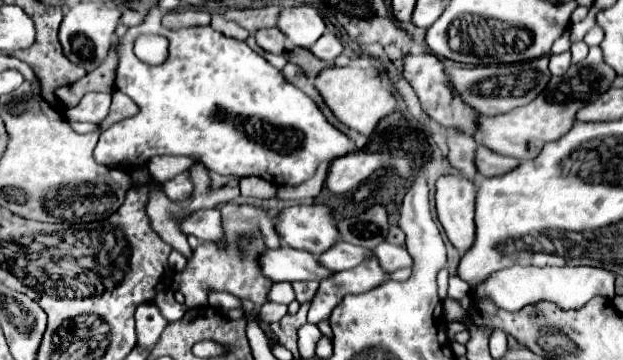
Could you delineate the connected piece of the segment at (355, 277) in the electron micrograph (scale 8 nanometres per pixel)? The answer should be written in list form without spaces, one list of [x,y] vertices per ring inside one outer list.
[[[369,257],[363,265],[357,265],[349,271],[333,273],[319,283],[319,289],[311,301],[309,309],[309,323],[319,323],[321,319],[329,319],[333,307],[347,295],[347,293],[363,293],[387,279],[385,271],[379,267],[377,259]]]

